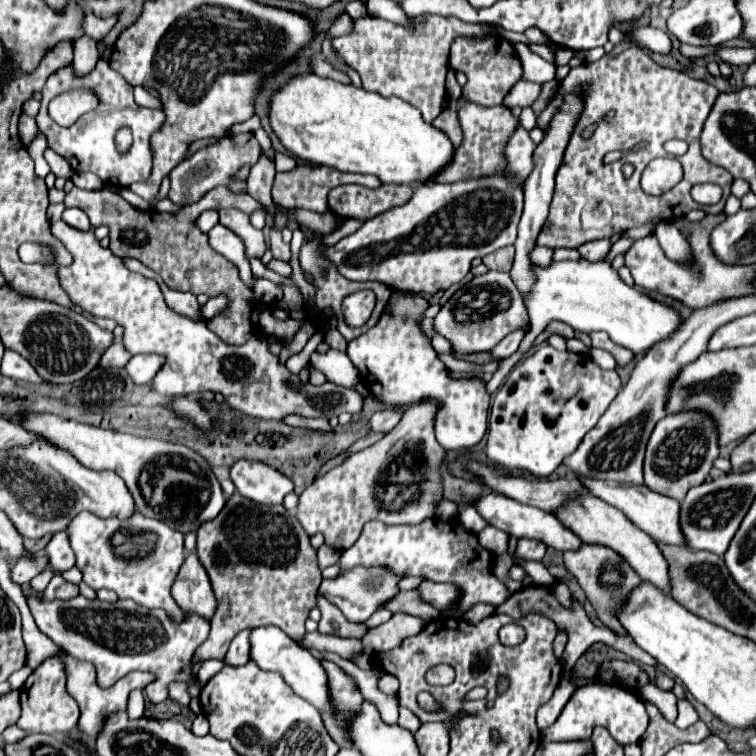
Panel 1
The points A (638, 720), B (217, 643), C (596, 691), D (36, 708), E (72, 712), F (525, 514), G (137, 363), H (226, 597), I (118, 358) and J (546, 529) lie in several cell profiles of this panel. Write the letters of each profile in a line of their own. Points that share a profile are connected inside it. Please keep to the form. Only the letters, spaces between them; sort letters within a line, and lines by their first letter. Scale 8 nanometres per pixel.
A C
B H
D E
F J
G
I

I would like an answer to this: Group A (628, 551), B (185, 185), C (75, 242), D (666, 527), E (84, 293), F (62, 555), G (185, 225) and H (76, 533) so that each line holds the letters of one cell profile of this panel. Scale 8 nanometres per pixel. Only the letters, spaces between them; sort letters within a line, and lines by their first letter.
A
B
C E
D
F
G
H

